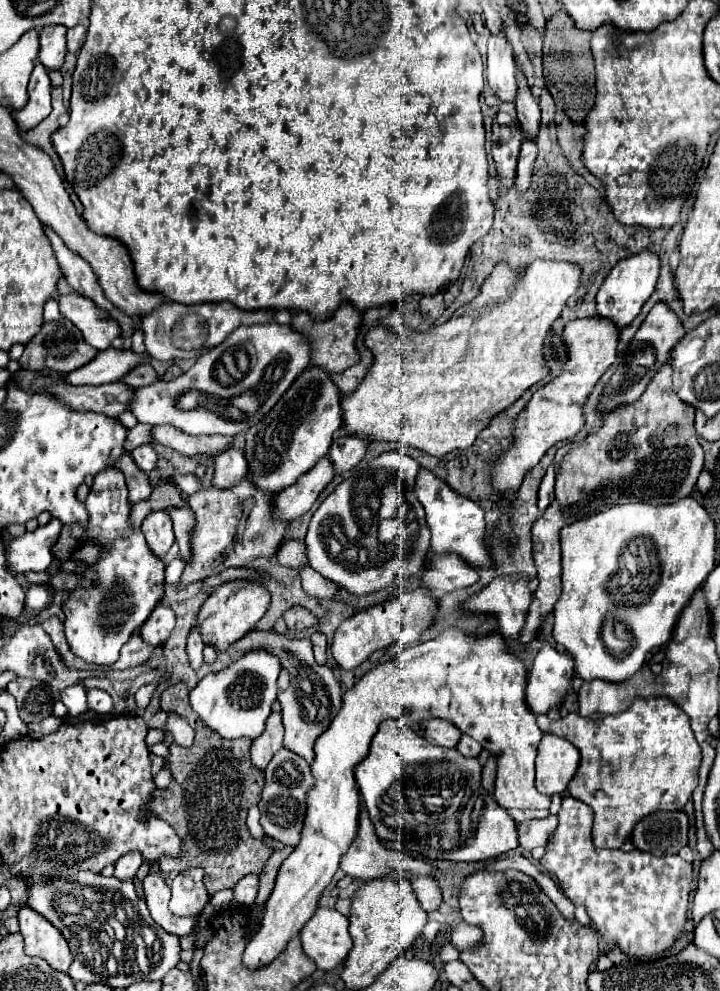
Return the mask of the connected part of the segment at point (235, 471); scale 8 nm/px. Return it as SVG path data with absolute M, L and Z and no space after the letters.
M233 446L219 456L215 456L215 472L213 472L213 488L231 488L235 482L245 478L247 474L247 460L243 448Z

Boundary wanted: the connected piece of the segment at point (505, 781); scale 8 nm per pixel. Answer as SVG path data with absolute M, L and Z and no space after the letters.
M457 628L443 630L437 638L405 648L397 660L379 664L375 670L367 672L351 690L343 694L343 706L335 720L331 722L329 730L321 734L315 744L315 762L311 766L315 776L315 786L307 794L307 816L303 824L301 842L295 846L293 854L283 862L279 876L275 880L275 888L267 900L267 908L263 914L261 928L249 940L243 964L251 970L261 968L275 960L279 952L287 946L287 942L305 926L305 922L317 910L317 900L323 894L325 886L333 880L333 874L339 870L339 860L351 846L357 834L357 818L359 818L359 790L355 782L353 768L367 756L369 744L379 728L379 724L387 718L403 720L405 724L419 724L431 718L443 718L455 724L463 734L469 734L481 742L481 746L493 754L497 754L497 782L495 782L495 800L501 808L549 808L551 796L539 794L535 790L535 754L537 744L543 736L539 730L535 716L527 710L525 704L525 688L527 688L527 674L523 662L507 652L507 644L499 634L493 636L465 636Z

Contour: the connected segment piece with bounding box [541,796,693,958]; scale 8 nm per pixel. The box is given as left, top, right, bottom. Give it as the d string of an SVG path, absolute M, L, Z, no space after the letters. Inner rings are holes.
M565 796L561 810L557 814L559 826L549 840L545 854L541 858L541 866L557 878L565 896L575 904L583 904L589 912L589 918L595 930L603 936L605 942L617 942L617 946L635 958L649 958L665 954L673 944L677 934L681 932L683 924L687 922L687 908L689 908L689 890L691 890L691 862L685 862L681 856L663 856L657 858L649 852L631 850L631 852L603 852L595 848L591 842L591 822L593 810L571 798Z

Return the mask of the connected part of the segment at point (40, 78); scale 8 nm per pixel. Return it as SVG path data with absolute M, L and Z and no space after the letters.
M41 62L35 64L31 80L29 80L29 102L21 110L11 110L13 118L21 122L21 130L31 130L39 122L43 122L51 112L51 82L45 66Z

